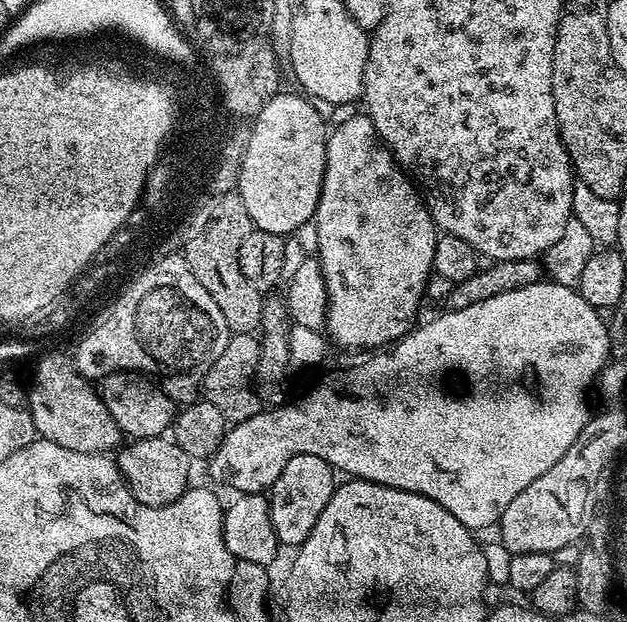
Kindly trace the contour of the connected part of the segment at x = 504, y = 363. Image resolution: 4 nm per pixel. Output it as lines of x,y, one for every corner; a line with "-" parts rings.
552,280
532,282
523,288
515,288
511,292
503,292
499,296
491,296
491,300
483,300
479,304
471,304
471,308
458,310
446,309
445,314
430,320
426,326
418,325
409,331
400,342
382,349
381,362
369,358
350,370
341,370
334,382
321,382
313,386
298,402
290,401
276,408
262,409
261,413
251,416
247,420
230,425
225,432
225,438
219,448
208,459
209,470
221,482
226,482
233,492
242,494
259,494
268,491
273,481
283,472
283,464
291,460
293,454
310,454
327,460
330,466
341,470
345,476
356,476
366,482
374,482
380,486
402,488
407,492
415,492
435,500
455,520
463,523
467,529
480,532
484,526
500,523
501,514
547,468
559,464
559,460
571,448
576,438
583,431
584,425
591,421
589,402
585,393
594,385
602,367
611,358
611,343
609,341
609,327
606,319
601,319
598,307
587,304
583,296
574,287
564,286

